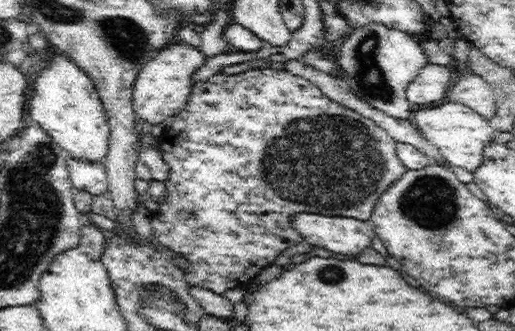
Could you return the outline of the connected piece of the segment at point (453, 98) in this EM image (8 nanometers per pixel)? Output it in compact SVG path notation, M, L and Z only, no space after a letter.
M472 71L462 72L458 82L450 86L446 101L463 103L486 119L496 113L496 100L491 85Z

